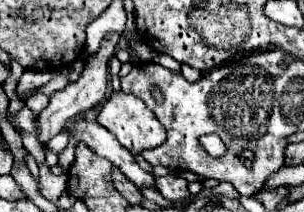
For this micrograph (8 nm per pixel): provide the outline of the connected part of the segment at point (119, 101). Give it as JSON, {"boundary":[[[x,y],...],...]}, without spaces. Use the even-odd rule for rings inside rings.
{"boundary":[[[113,92],[107,102],[103,104],[97,122],[107,128],[131,154],[139,154],[145,148],[157,148],[165,142],[165,130],[163,124],[155,118],[155,114],[135,96],[127,92]]]}

